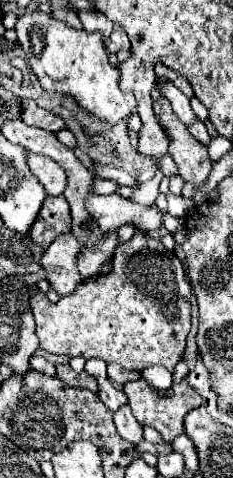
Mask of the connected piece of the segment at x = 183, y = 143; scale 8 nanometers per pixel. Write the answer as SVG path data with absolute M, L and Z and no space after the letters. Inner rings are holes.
M160 97L158 101L154 101L152 107L154 107L154 115L158 117L158 121L170 141L168 153L180 169L180 177L184 181L194 183L196 187L202 185L212 171L212 161L208 159L206 145L198 143L190 135L188 127L174 115L172 105L166 97Z

